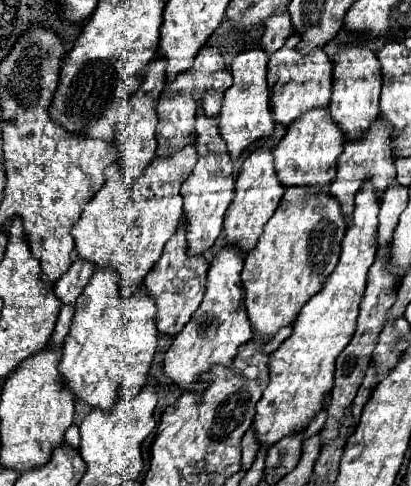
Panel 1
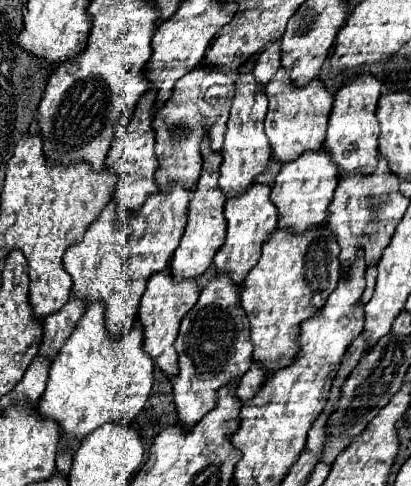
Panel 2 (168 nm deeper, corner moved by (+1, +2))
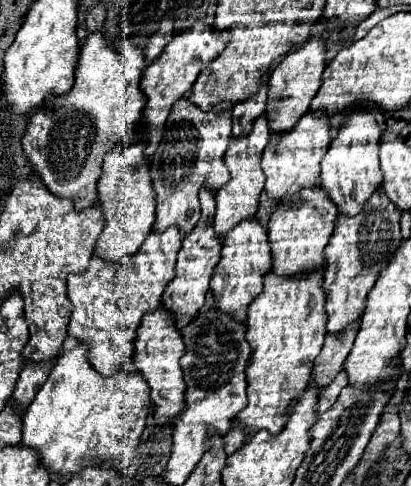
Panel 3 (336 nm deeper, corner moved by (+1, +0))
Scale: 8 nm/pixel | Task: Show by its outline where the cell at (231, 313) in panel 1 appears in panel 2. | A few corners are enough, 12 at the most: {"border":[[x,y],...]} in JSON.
{"border":[[217,274],[183,318],[171,380],[191,430],[251,366],[239,288]]}

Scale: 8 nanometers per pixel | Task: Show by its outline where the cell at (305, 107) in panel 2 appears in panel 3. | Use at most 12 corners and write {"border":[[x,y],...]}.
{"border":[[309,110],[265,146],[265,190],[313,188],[331,142],[325,110]]}

